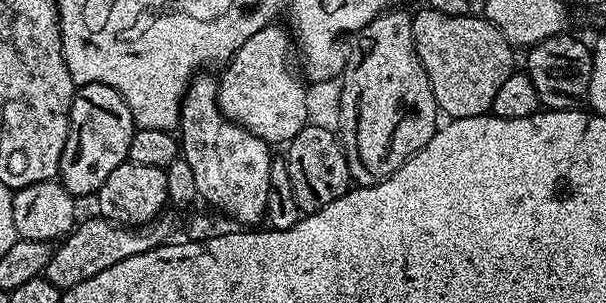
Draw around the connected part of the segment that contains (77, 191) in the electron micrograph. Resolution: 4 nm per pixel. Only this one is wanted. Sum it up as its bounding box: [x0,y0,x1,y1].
[58,83,138,199]

